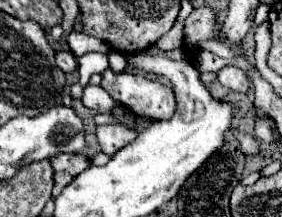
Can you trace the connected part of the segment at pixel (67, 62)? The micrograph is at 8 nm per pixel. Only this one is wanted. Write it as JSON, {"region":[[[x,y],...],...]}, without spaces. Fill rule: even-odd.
{"region":[[[58,52],[58,54],[56,54],[56,64],[58,64],[60,70],[64,70],[64,72],[72,72],[72,70],[76,70],[76,66],[78,66],[76,58],[74,58],[70,52]]]}

